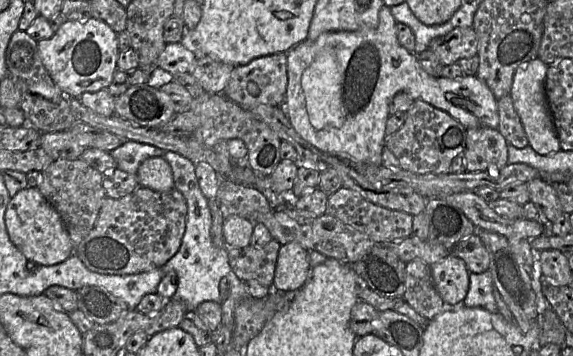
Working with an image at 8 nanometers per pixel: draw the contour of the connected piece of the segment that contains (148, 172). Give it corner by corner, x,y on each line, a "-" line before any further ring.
151,157
144,160
136,173
140,186
156,192
168,192
174,189
172,170
162,157

